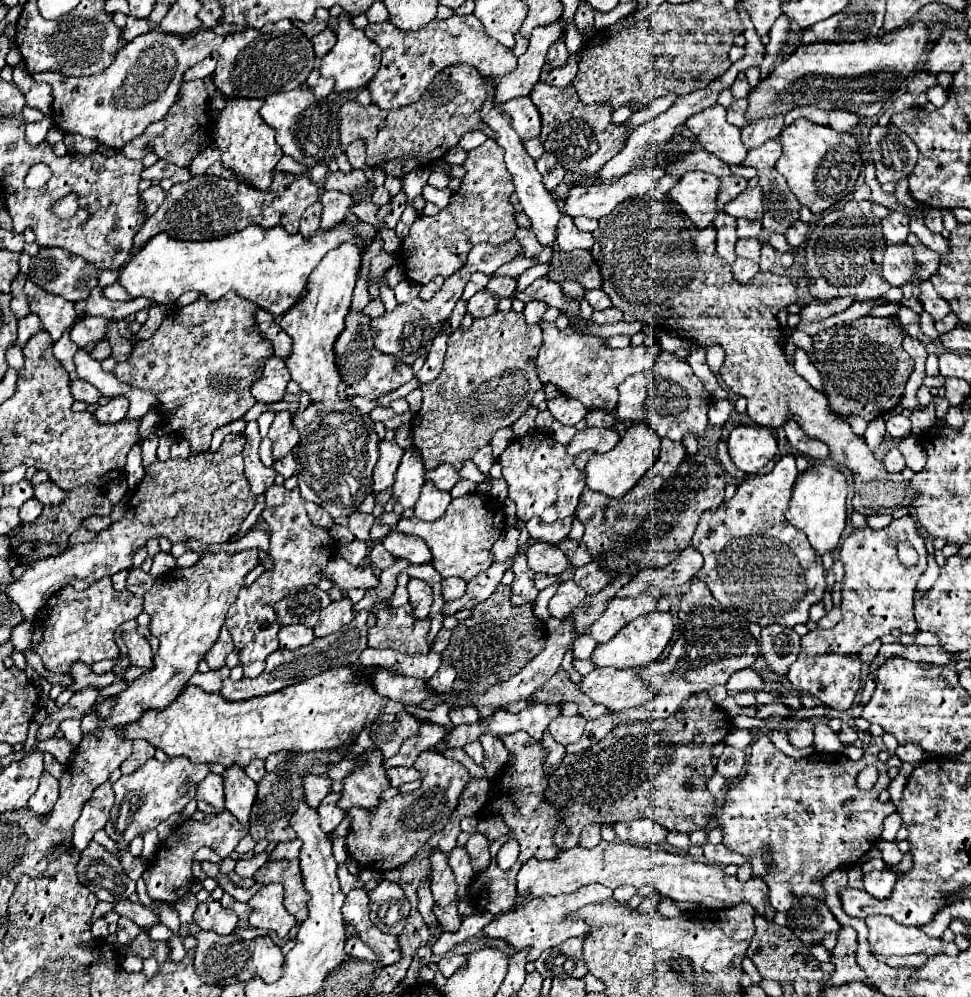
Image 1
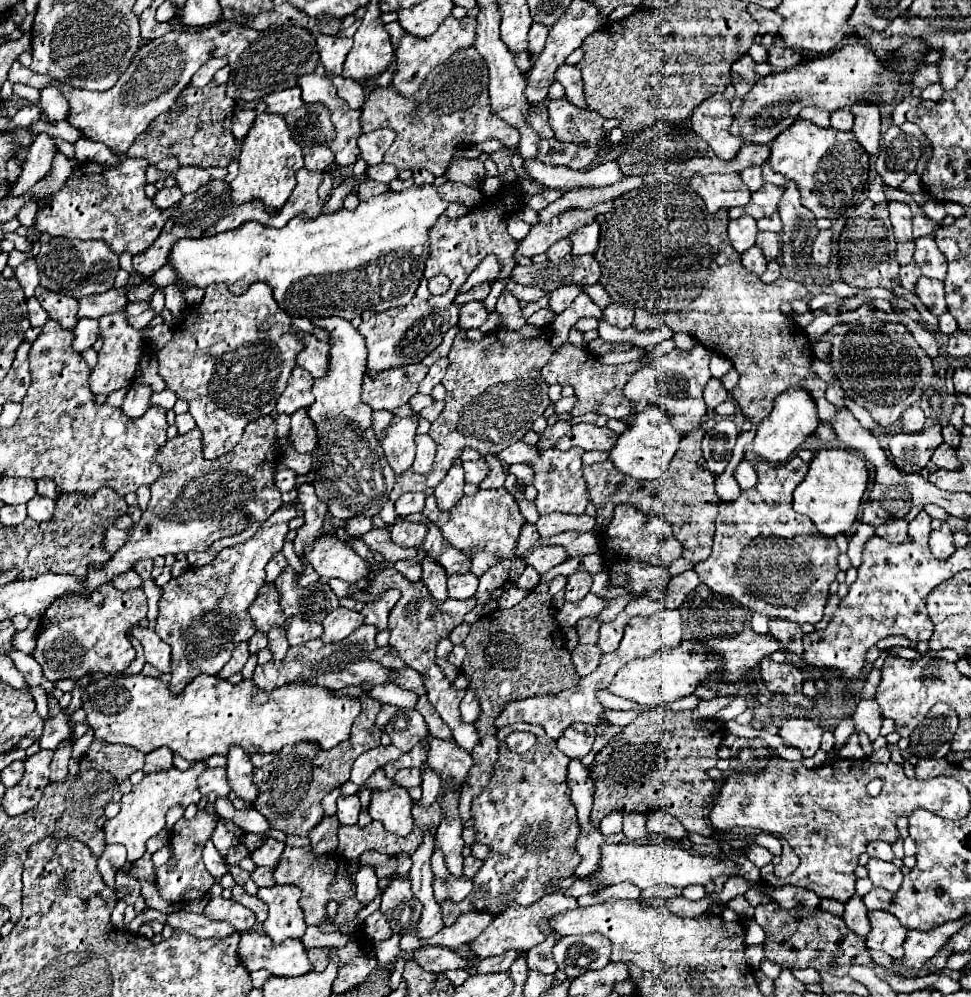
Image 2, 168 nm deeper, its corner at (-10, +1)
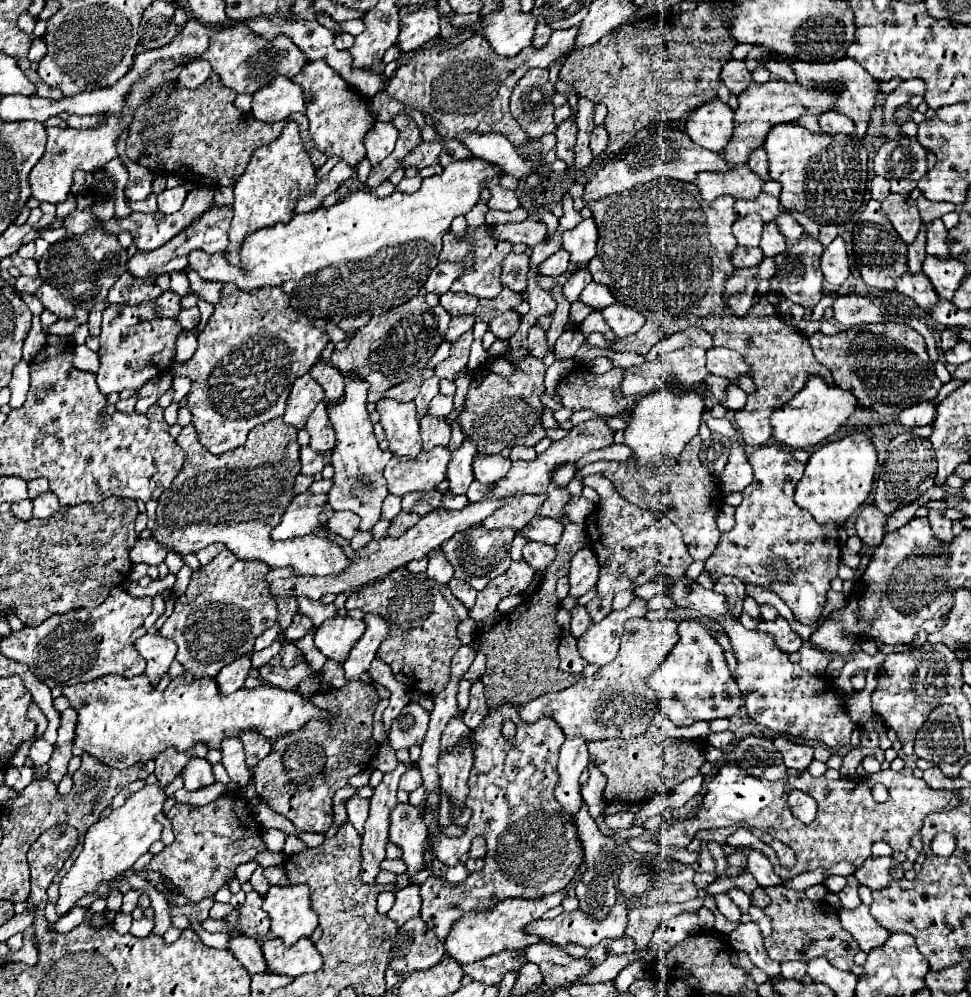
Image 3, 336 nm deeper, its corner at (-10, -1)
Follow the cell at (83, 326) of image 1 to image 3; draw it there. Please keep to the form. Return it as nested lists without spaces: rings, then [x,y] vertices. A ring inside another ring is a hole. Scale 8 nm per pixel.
[[[165,291],[159,299],[155,299],[155,309],[161,317],[177,317],[181,313],[181,297],[177,293]]]

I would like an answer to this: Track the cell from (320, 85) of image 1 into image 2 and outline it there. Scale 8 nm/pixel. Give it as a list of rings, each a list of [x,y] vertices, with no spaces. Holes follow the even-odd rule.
[[[327,73],[327,77],[335,83],[337,93],[349,103],[351,109],[361,109],[363,107],[363,103],[365,103],[365,91],[363,91],[363,87],[357,81],[341,77],[341,75],[331,75],[331,73]]]

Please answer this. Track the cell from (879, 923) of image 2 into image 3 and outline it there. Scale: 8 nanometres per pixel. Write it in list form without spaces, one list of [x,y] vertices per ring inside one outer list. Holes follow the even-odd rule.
[[[859,905],[857,909],[851,909],[851,911],[841,907],[837,911],[837,917],[839,917],[841,929],[845,929],[851,937],[855,937],[855,941],[865,953],[883,945],[891,935],[887,929],[875,925],[875,919],[871,917],[867,905]]]

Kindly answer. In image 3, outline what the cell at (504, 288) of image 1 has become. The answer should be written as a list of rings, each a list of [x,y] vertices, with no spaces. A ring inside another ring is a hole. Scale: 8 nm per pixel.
[[[505,311],[503,315],[495,317],[491,323],[489,323],[489,331],[497,337],[497,339],[503,339],[507,341],[519,327],[519,313],[515,311]]]

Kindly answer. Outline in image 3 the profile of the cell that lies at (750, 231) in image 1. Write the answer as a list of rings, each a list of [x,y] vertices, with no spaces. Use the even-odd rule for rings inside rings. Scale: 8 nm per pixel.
[[[781,213],[777,217],[777,225],[779,225],[779,231],[789,239],[789,243],[799,241],[803,237],[803,233],[805,233],[805,229],[789,213]]]

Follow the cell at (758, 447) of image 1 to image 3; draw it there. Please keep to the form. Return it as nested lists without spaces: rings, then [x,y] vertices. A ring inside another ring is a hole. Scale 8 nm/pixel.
[[[809,377],[803,391],[799,391],[785,407],[777,409],[771,415],[773,437],[793,449],[813,447],[821,443],[825,437],[835,435],[839,427],[847,423],[847,419],[853,415],[855,409],[857,409],[857,397],[851,391],[845,391],[837,385],[827,385],[823,377],[817,377],[817,379]]]

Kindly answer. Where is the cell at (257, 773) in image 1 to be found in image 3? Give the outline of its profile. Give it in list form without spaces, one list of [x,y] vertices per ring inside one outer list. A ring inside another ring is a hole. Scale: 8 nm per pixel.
[[[243,731],[241,735],[239,735],[239,739],[243,741],[243,745],[245,745],[245,753],[247,753],[247,763],[253,767],[253,765],[257,765],[263,757],[267,757],[269,755],[269,751],[271,751],[271,741],[265,737],[265,735],[261,735],[259,731]]]

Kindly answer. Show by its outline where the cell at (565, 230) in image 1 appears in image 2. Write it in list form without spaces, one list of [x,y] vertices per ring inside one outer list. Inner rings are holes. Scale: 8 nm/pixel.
[[[591,223],[587,227],[579,227],[579,231],[573,231],[569,237],[573,241],[573,255],[583,253],[595,253],[599,245],[599,223]]]

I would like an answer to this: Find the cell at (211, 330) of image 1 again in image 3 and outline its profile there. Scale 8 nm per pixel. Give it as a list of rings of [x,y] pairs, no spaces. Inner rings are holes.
[[[227,283],[223,287],[221,303],[215,305],[213,315],[197,341],[199,347],[193,359],[183,365],[173,361],[171,373],[189,377],[193,381],[187,407],[193,413],[193,425],[201,445],[207,447],[209,453],[217,455],[245,445],[247,435],[255,425],[283,415],[291,385],[297,377],[309,373],[311,365],[319,359],[321,351],[329,343],[329,335],[323,329],[317,329],[311,317],[295,311],[283,289],[261,287],[257,291],[241,291],[237,285]]]

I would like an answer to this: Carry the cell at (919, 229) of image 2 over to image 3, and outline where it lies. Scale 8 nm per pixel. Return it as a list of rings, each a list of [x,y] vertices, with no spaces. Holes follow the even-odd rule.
[[[941,219],[927,225],[927,253],[937,257],[953,257],[947,245],[947,229]]]

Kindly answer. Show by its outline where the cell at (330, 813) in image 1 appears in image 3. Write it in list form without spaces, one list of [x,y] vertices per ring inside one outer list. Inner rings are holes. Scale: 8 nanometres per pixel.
[[[351,797],[347,801],[347,815],[349,815],[349,821],[355,825],[355,829],[359,833],[363,833],[363,823],[367,819],[367,813],[369,813],[369,799],[361,799],[361,797]]]

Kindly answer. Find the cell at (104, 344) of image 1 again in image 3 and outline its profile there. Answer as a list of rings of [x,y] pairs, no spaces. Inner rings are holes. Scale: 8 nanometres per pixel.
[[[147,301],[143,305],[109,305],[103,313],[101,325],[101,347],[99,359],[101,369],[97,373],[97,385],[101,393],[109,395],[123,389],[141,389],[151,377],[163,375],[171,369],[175,357],[175,343],[183,331],[177,319],[163,319],[155,313],[155,303]]]

